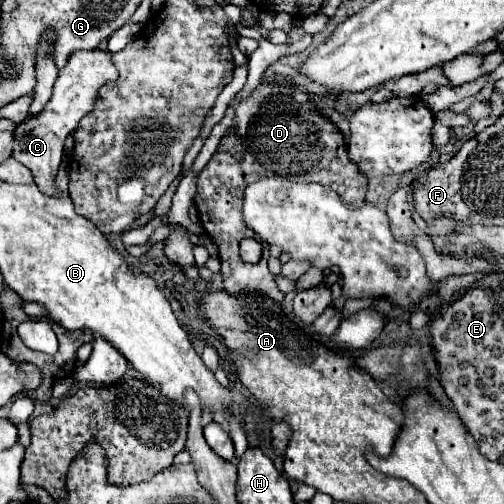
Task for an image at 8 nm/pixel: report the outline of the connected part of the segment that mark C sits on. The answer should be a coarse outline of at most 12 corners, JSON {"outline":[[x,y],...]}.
{"outline":[[80,50],[50,102],[16,126],[12,158],[44,194],[66,136],[116,80],[110,52]]}

